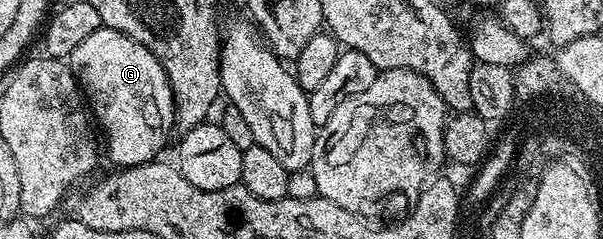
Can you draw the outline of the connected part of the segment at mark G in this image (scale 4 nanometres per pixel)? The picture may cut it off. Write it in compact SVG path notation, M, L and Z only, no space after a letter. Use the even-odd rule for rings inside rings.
M103 26L72 51L67 63L102 128L103 146L113 165L152 163L165 144L165 132L171 132L176 123L173 91L158 59L122 32Z

